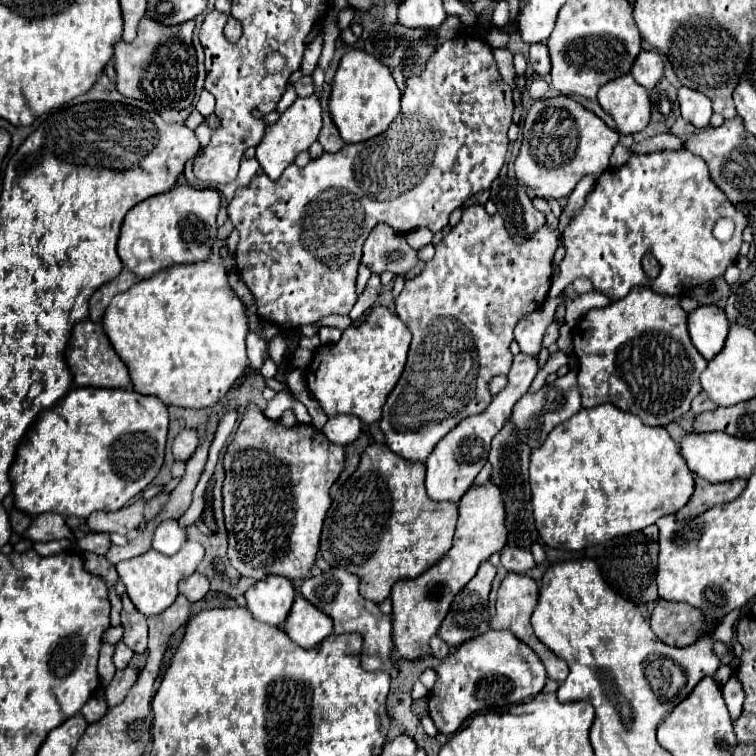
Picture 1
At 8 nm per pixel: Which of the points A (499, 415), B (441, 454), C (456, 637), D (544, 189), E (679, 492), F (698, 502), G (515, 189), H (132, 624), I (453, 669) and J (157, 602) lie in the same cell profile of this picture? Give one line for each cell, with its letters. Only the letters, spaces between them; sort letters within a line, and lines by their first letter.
A B
C
D
E
F
G
H
I
J

